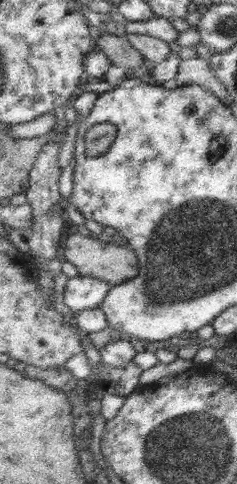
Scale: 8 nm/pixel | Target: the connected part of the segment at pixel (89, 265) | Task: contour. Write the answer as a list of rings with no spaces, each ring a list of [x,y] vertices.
[[[75,230],[69,233],[62,254],[76,267],[79,276],[94,276],[110,285],[125,284],[140,275],[139,256],[129,246],[93,239]]]

